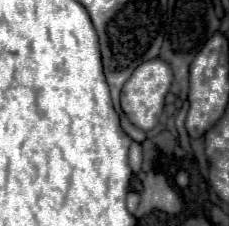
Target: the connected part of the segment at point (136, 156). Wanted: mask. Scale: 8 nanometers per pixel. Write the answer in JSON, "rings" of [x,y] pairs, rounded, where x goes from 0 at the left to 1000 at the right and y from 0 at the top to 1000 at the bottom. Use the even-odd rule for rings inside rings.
{"rings":[[[581,624],[563,659],[563,717],[581,765],[603,765],[616,752],[620,708],[616,637]]]}

